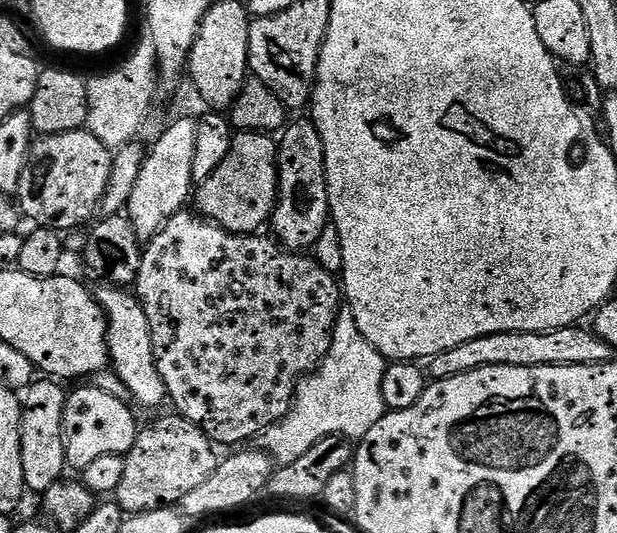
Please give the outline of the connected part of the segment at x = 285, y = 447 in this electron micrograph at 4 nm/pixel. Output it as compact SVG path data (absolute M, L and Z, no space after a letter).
M348 306L337 314L333 327L333 345L321 359L314 372L309 373L293 394L291 410L279 423L273 424L259 437L260 447L268 452L278 465L303 458L315 442L328 436L345 436L359 442L383 418L387 411L383 402L383 374L387 361L355 326L355 318Z

